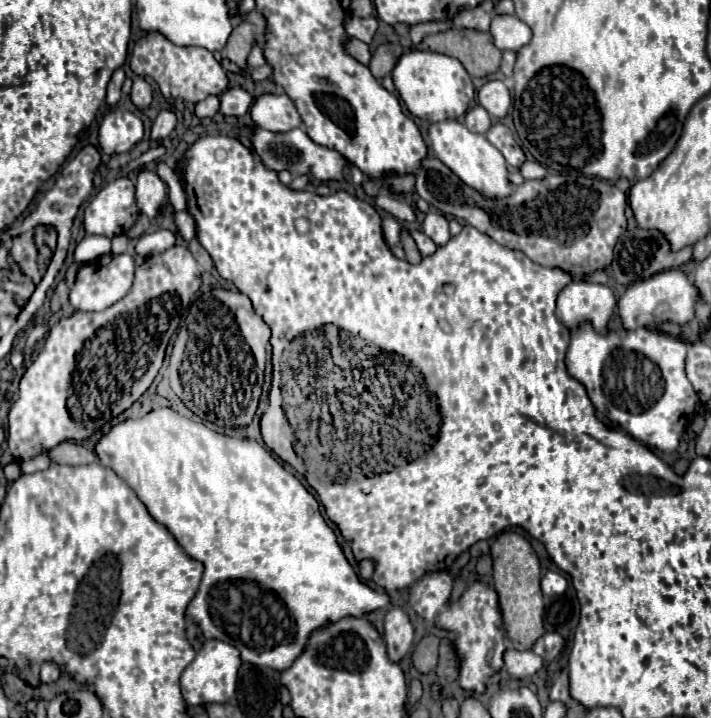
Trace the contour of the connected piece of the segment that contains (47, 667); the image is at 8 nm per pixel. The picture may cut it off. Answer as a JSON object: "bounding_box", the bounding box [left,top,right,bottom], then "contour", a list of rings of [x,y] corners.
{"bounding_box":[40,662,60,682],"contour":[[[44,662],[42,666],[40,666],[40,680],[42,682],[56,682],[58,678],[60,678],[60,668],[54,664],[54,662]]]}

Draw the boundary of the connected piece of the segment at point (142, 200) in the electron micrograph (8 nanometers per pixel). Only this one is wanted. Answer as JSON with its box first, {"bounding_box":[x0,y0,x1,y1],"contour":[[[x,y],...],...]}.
{"bounding_box":[136,172,166,218],"contour":[[[140,172],[136,182],[136,202],[142,214],[156,218],[166,200],[166,184],[156,176],[156,172]]]}

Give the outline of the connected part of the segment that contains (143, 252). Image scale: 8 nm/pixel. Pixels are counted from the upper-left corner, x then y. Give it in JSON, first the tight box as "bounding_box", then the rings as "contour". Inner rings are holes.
{"bounding_box":[136,230,176,258],"contour":[[[158,230],[154,234],[144,234],[136,244],[136,256],[146,258],[154,252],[164,252],[170,246],[174,246],[174,242],[176,242],[176,236],[168,230]]]}

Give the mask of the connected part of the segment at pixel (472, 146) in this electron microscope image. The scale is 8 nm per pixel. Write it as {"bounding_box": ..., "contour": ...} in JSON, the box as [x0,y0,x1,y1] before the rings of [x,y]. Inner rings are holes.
{"bounding_box":[428,120,512,198],"contour":[[[442,120],[436,124],[430,124],[428,136],[432,142],[434,152],[438,158],[468,186],[476,188],[478,192],[484,192],[484,196],[492,198],[504,198],[512,192],[512,184],[508,182],[508,170],[506,160],[500,154],[498,148],[494,148],[484,134],[470,132],[464,124],[458,120]]]}

